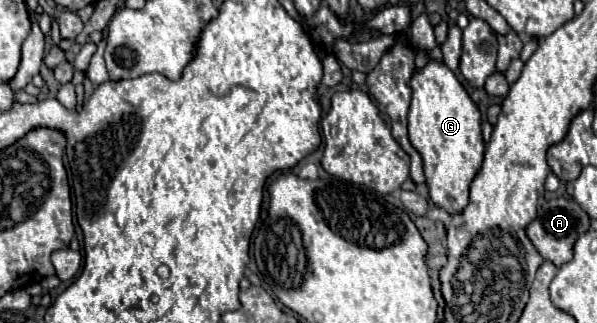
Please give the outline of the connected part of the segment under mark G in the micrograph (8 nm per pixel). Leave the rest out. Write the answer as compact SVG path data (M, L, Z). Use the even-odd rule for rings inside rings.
M429 60L425 68L417 70L411 78L411 88L413 88L413 100L409 108L409 140L415 146L415 150L423 158L425 166L425 178L429 186L429 196L431 200L455 216L455 212L463 212L469 200L469 186L475 174L481 168L483 162L483 152L485 152L485 142L481 136L481 112L465 92L463 84L457 80L457 76L441 62Z

